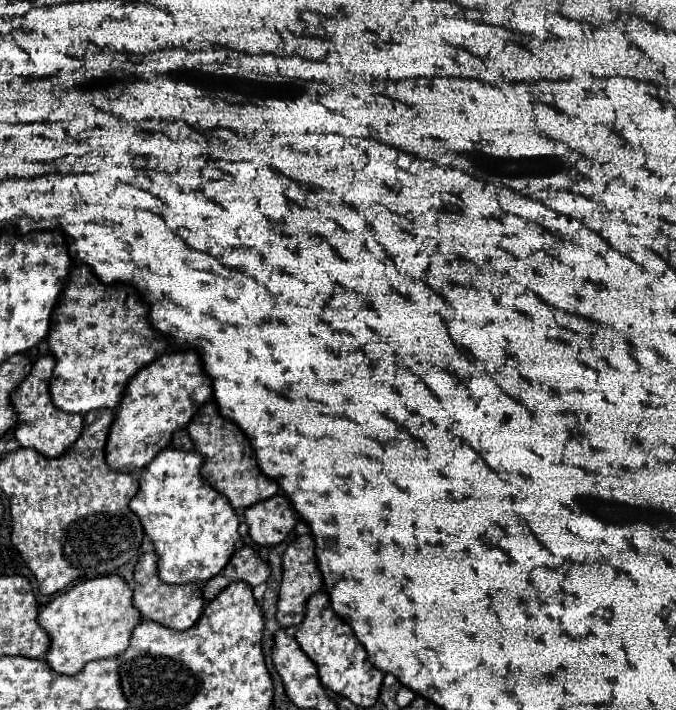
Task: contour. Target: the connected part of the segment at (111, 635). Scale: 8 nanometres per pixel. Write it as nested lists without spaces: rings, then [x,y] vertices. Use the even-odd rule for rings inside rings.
[[[103,575],[77,583],[57,595],[39,613],[39,625],[49,633],[51,647],[45,661],[59,673],[79,673],[89,661],[117,657],[129,647],[133,629],[141,623],[141,613],[133,605],[133,587],[119,575]]]

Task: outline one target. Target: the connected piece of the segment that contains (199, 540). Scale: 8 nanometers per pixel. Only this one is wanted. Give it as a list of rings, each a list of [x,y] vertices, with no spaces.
[[[163,449],[143,471],[139,493],[131,499],[131,509],[139,515],[145,533],[155,543],[159,555],[159,577],[165,583],[205,583],[229,563],[239,535],[239,517],[225,495],[219,495],[201,477],[203,455],[197,451]]]

